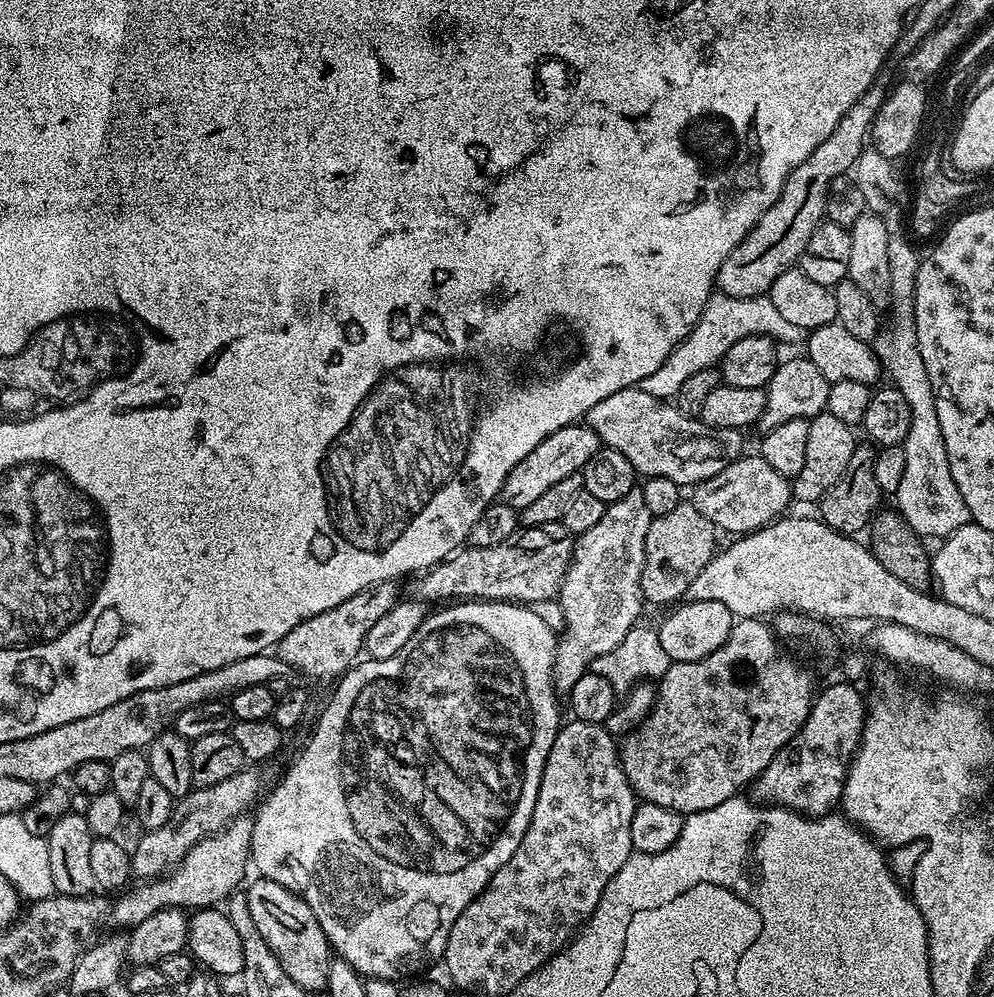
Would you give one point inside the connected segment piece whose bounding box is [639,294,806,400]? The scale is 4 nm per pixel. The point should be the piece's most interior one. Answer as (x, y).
(725, 320)

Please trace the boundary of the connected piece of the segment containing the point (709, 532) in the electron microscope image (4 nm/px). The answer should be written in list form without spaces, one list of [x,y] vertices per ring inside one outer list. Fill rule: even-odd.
[[[681,502],[670,510],[670,514],[654,516],[650,522],[650,530],[646,530],[646,546],[644,547],[644,565],[640,589],[645,601],[652,604],[675,605],[684,600],[686,590],[690,590],[690,582],[694,582],[696,575],[710,562],[718,551],[718,529],[698,514],[698,510],[691,502]]]

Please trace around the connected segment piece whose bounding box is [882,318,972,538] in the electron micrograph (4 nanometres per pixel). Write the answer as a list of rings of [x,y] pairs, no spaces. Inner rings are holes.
[[[896,318],[890,320],[888,345],[882,351],[882,364],[892,375],[891,387],[897,388],[910,406],[910,430],[902,445],[906,454],[906,474],[902,474],[902,486],[894,494],[895,507],[917,536],[949,536],[954,530],[966,526],[972,515],[950,474],[950,462],[942,438],[942,426],[938,422],[936,395],[926,374],[918,342],[912,337],[911,329]]]

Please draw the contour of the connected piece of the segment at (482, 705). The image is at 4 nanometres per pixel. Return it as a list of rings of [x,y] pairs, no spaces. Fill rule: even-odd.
[[[456,602],[451,606],[441,608],[444,608],[441,612],[433,611],[424,619],[422,626],[418,626],[418,630],[414,630],[414,634],[408,639],[406,646],[402,646],[402,650],[398,650],[398,654],[394,654],[394,658],[361,659],[359,663],[349,668],[339,680],[335,681],[333,688],[336,689],[333,690],[332,697],[329,698],[328,705],[325,706],[324,713],[321,714],[320,721],[317,722],[316,729],[313,730],[312,737],[308,740],[308,745],[297,754],[296,761],[289,766],[288,773],[280,780],[280,785],[272,793],[269,794],[268,792],[259,801],[254,812],[250,860],[254,868],[260,871],[257,873],[263,879],[278,882],[278,886],[282,886],[294,895],[302,897],[310,906],[314,918],[318,918],[318,926],[322,926],[322,930],[327,934],[331,951],[339,959],[350,962],[350,966],[354,966],[354,970],[365,978],[377,976],[383,980],[399,981],[400,976],[408,976],[411,972],[426,967],[431,960],[439,961],[443,957],[444,947],[450,938],[450,930],[454,926],[458,914],[462,914],[462,910],[466,910],[466,906],[470,906],[473,898],[484,891],[484,888],[490,882],[490,878],[494,878],[494,874],[498,874],[498,870],[502,870],[502,866],[506,866],[506,862],[510,862],[510,854],[514,854],[514,850],[518,850],[518,842],[522,842],[522,838],[530,826],[530,818],[534,814],[534,802],[538,798],[538,786],[542,782],[542,770],[546,758],[550,754],[550,746],[554,746],[556,733],[562,727],[560,712],[556,709],[558,693],[552,674],[552,667],[556,661],[558,636],[555,631],[552,633],[551,626],[536,613],[539,611],[528,606],[521,606],[515,602]]]

